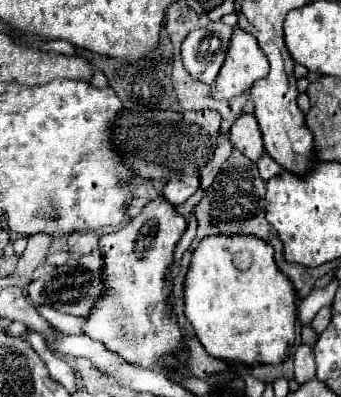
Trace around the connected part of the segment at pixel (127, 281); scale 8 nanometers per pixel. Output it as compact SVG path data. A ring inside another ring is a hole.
M164 197L152 199L138 217L124 229L102 235L98 245L102 251L102 297L88 313L82 333L100 341L108 351L118 353L126 363L152 369L156 373L184 371L188 347L182 339L178 319L172 313L170 297L166 295L168 269L174 261L174 249L186 231L184 217L174 213L174 207ZM166 357L182 357L182 361L166 363Z

